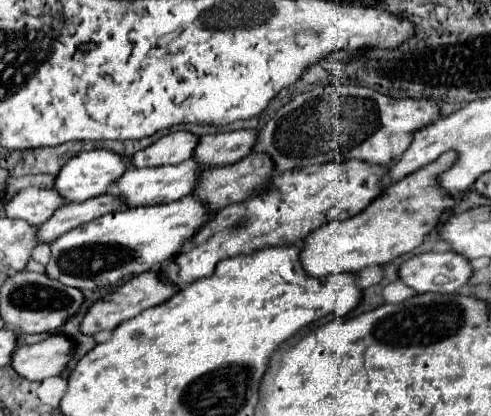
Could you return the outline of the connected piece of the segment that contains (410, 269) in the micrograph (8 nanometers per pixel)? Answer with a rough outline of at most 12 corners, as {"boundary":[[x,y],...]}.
{"boundary":[[424,252],[400,266],[416,292],[454,292],[472,276],[456,252]]}

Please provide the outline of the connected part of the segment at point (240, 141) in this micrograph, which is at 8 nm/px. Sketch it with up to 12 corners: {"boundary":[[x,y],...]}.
{"boundary":[[258,130],[202,136],[194,160],[202,168],[242,160],[258,142]]}

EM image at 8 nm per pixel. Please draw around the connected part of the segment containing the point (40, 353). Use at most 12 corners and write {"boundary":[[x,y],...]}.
{"boundary":[[64,334],[18,338],[12,366],[42,382],[60,376],[74,344]]}

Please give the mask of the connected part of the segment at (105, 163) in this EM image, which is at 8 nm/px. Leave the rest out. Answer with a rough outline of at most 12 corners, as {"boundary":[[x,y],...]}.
{"boundary":[[112,150],[82,152],[56,176],[68,202],[106,194],[132,168]]}

